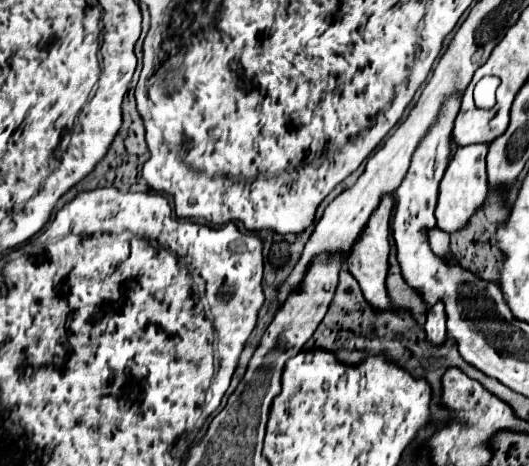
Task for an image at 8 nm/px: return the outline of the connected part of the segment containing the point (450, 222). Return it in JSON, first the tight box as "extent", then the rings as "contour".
{"extent":[437,144,489,232],"contour":[[[471,144],[471,146],[463,146],[457,150],[455,158],[449,162],[447,172],[441,180],[439,186],[439,202],[437,202],[437,226],[445,232],[455,232],[459,228],[463,228],[467,224],[467,218],[471,218],[471,214],[475,214],[475,210],[479,210],[479,206],[483,206],[483,202],[487,200],[487,190],[489,190],[489,182],[487,182],[487,170],[485,170],[485,156],[487,156],[487,144]]]}

